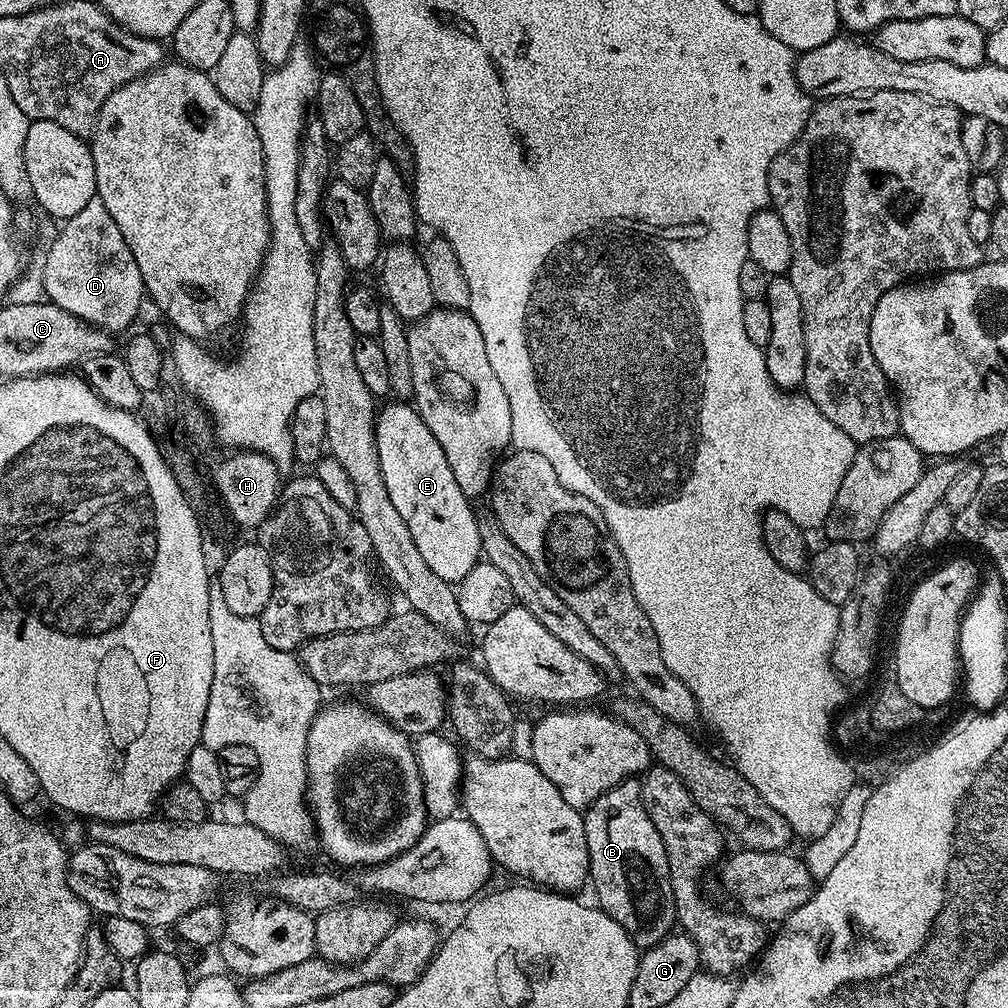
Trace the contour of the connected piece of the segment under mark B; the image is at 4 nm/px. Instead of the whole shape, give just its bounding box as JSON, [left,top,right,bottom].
[583,778,676,950]

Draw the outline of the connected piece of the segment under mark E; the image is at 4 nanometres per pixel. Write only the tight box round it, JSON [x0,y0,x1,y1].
[376,402,482,585]

